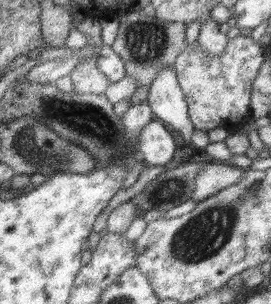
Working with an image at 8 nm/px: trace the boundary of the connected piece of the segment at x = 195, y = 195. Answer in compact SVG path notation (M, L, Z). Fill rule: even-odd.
M212 162L201 166L193 181L193 190L189 199L202 201L213 196L216 192L238 182L243 176L244 169L228 166L224 162Z

